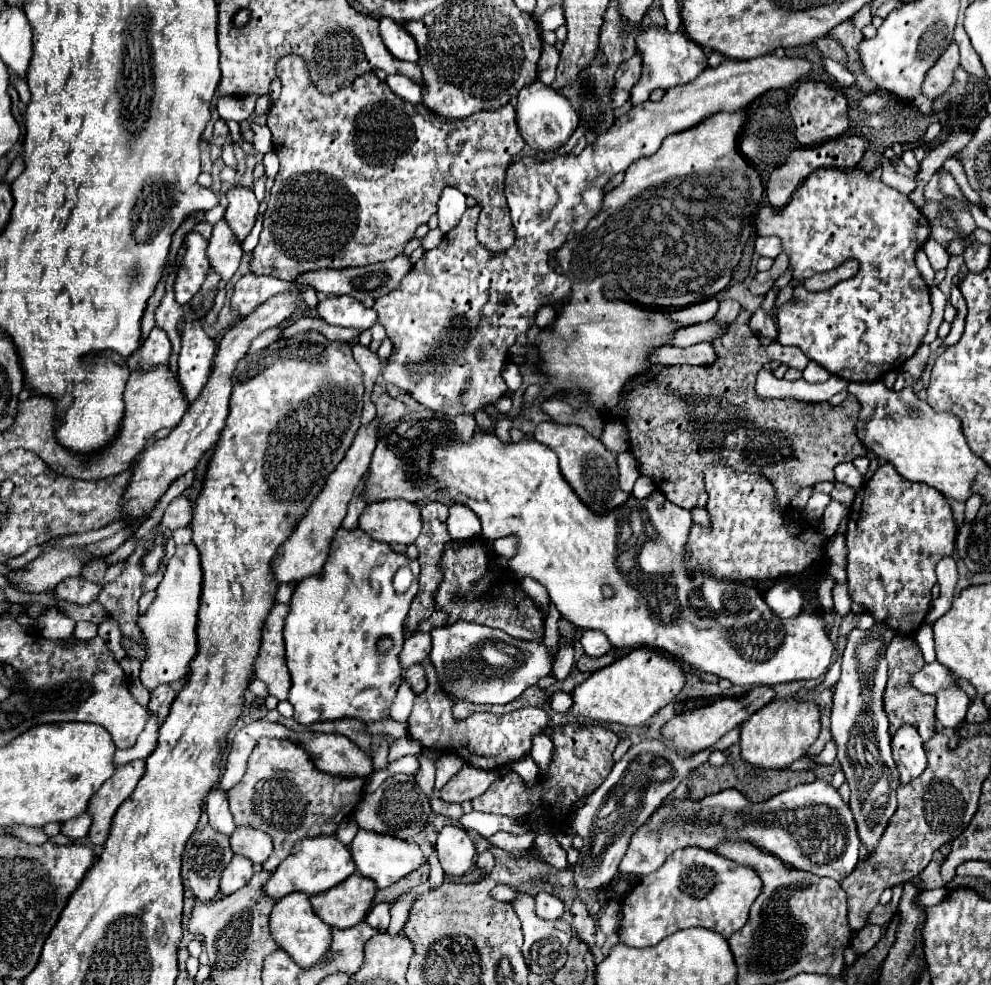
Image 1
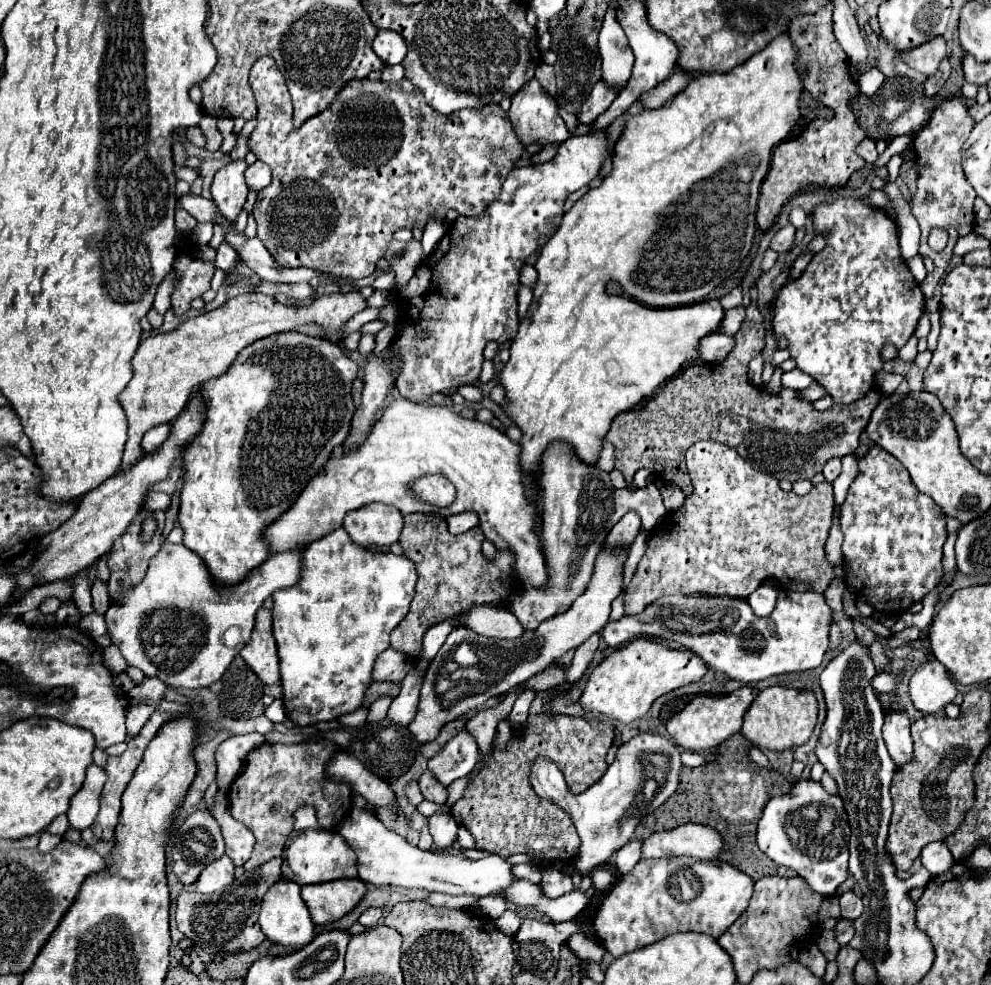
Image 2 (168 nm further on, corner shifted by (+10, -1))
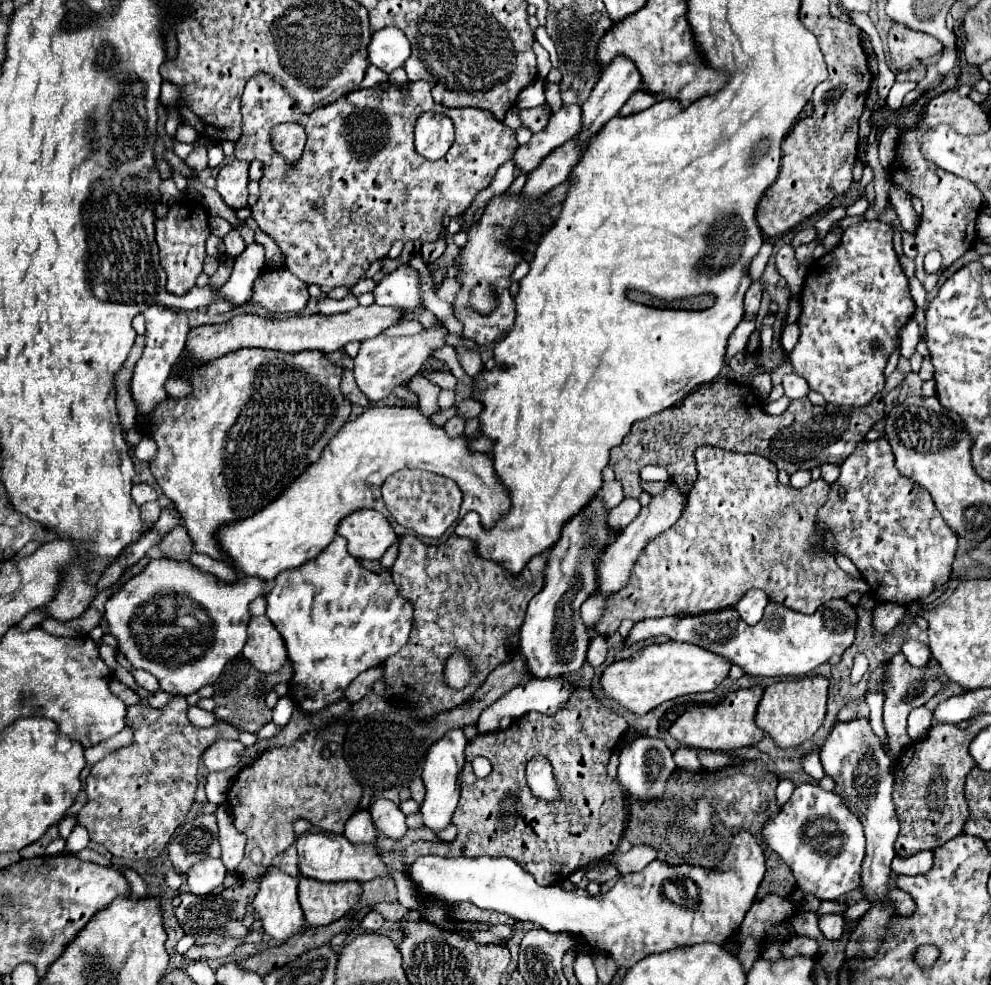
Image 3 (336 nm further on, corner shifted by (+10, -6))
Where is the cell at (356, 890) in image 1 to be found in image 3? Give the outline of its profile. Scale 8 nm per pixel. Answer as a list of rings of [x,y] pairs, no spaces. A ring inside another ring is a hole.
[[[300,878],[298,886],[298,900],[310,926],[326,926],[340,920],[356,908],[360,896],[362,886],[358,882],[320,884]]]

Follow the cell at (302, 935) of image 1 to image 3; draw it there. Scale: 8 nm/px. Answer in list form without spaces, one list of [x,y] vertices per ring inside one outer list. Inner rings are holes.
[[[272,868],[260,882],[260,890],[254,898],[254,910],[258,912],[260,916],[260,922],[262,922],[262,930],[278,940],[278,942],[286,942],[288,938],[292,938],[294,934],[298,934],[304,926],[304,912],[300,908],[300,902],[298,902],[298,882],[300,878],[296,876],[288,876],[276,868]]]

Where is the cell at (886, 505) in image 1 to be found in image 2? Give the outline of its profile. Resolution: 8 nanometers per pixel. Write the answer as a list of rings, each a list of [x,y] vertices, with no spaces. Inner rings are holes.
[[[872,445],[868,449],[868,453],[864,457],[858,457],[858,475],[856,479],[852,481],[850,489],[848,489],[848,495],[846,495],[846,501],[842,505],[842,513],[840,513],[840,525],[842,525],[842,533],[844,533],[844,543],[842,543],[842,553],[844,553],[844,567],[846,567],[846,585],[850,587],[852,593],[856,595],[862,595],[866,597],[866,601],[880,613],[884,615],[902,615],[912,603],[916,601],[922,601],[942,579],[942,545],[948,537],[948,531],[946,531],[946,515],[942,513],[942,509],[928,497],[924,495],[922,491],[918,491],[908,475],[908,471],[902,467],[902,463],[898,463],[888,451],[884,451],[882,447],[876,447]]]

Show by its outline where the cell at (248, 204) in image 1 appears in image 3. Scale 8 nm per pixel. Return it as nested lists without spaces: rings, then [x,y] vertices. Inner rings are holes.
[[[232,160],[230,164],[226,164],[218,178],[216,178],[216,190],[222,196],[224,204],[230,206],[232,210],[238,208],[246,208],[246,200],[248,200],[248,166],[250,162],[242,162],[242,160]]]

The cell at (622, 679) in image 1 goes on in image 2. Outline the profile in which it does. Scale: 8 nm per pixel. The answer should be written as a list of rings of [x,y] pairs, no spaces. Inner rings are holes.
[[[636,639],[630,641],[628,647],[616,649],[590,673],[586,689],[582,693],[582,707],[586,711],[604,713],[620,723],[632,723],[644,717],[660,695],[700,681],[706,671],[708,665],[686,647],[670,649],[662,641]]]

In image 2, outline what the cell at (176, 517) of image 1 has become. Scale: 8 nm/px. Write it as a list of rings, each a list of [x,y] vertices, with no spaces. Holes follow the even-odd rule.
[[[150,491],[144,497],[144,509],[148,509],[148,511],[166,511],[168,505],[170,505],[170,497],[166,493]]]

